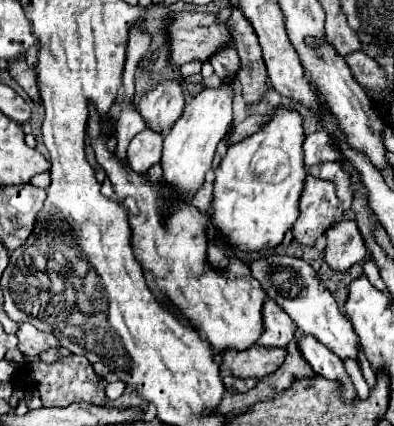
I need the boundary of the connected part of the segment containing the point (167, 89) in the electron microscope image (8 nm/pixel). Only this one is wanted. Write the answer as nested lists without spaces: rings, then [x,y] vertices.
[[[180,80],[160,82],[152,92],[138,100],[138,112],[154,132],[166,132],[182,116],[184,92]]]

